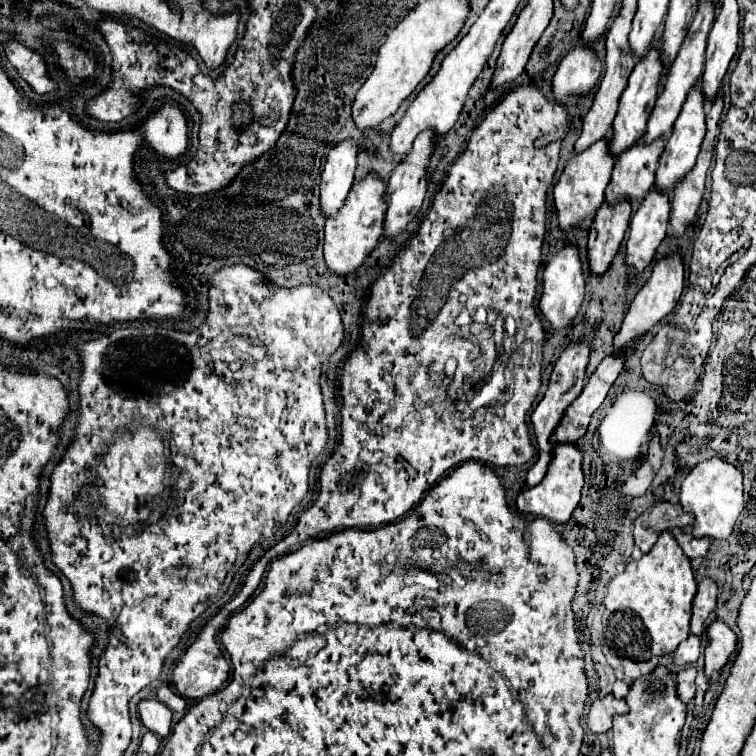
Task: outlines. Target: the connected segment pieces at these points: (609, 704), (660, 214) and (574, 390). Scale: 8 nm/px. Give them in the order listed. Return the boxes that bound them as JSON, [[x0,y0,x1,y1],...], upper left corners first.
[[587,695,627,733],[625,191,669,273],[525,337,591,487]]

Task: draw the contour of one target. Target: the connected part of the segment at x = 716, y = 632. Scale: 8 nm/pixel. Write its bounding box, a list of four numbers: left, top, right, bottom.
[705,621,737,677]

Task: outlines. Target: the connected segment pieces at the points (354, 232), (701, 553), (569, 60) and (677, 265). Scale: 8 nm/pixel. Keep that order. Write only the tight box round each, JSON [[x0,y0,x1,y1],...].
[[323,175,385,277],[671,527,711,559],[553,47,601,101],[615,253,683,351]]

